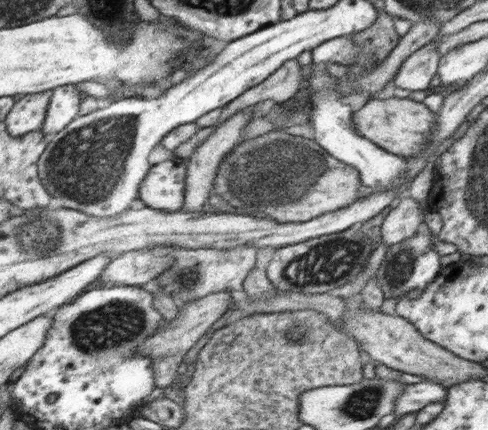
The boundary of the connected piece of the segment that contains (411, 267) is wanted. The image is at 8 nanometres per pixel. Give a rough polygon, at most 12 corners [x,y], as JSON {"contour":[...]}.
{"contour":[[424,226],[388,245],[375,281],[383,298],[423,290],[441,269]]}

